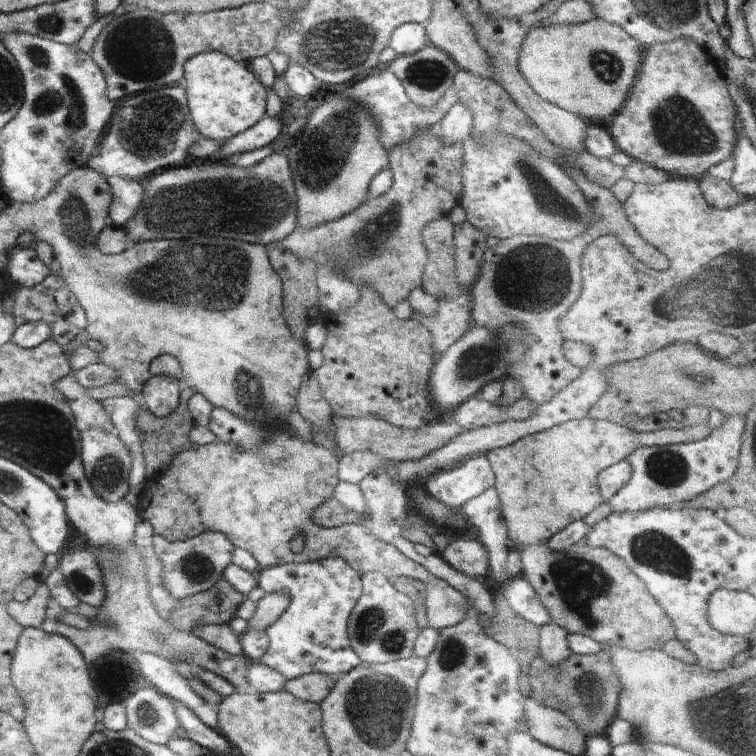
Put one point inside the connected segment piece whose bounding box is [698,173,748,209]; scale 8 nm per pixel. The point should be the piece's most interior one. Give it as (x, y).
(721, 194)

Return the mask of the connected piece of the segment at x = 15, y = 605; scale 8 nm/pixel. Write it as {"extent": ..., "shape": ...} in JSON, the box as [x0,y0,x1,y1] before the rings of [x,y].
{"extent":[6,582,50,629],"shape":[[[40,582],[35,593],[26,602],[12,600],[7,604],[6,609],[19,625],[38,629],[44,622],[50,597],[48,587]]]}

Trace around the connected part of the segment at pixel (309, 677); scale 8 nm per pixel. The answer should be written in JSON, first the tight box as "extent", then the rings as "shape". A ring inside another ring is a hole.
{"extent":[283,673,336,703],"shape":[[[310,673],[295,679],[288,679],[283,690],[290,691],[296,698],[313,703],[321,703],[332,690],[332,680],[336,677]]]}

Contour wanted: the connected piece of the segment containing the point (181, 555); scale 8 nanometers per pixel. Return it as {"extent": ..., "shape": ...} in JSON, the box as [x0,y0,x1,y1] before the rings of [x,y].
{"extent":[154,532,232,598],"shape":[[[218,532],[200,533],[185,541],[170,542],[160,535],[154,535],[154,550],[164,562],[164,584],[176,598],[188,598],[198,592],[208,590],[218,578],[222,578],[224,569],[230,564],[232,544],[224,534]]]}

